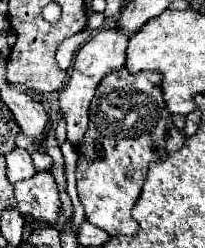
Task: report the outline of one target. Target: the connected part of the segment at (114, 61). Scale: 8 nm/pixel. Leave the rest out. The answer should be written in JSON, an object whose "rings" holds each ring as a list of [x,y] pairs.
{"rings":[[[118,28],[100,30],[84,46],[80,46],[80,50],[78,50],[78,54],[74,58],[74,64],[72,64],[70,82],[60,92],[60,112],[64,114],[64,120],[66,120],[66,138],[74,148],[84,138],[86,124],[88,124],[88,106],[90,106],[90,100],[94,98],[94,92],[96,92],[100,80],[110,70],[116,70],[116,68],[126,64],[126,46],[128,46],[128,36],[122,34]]]}

